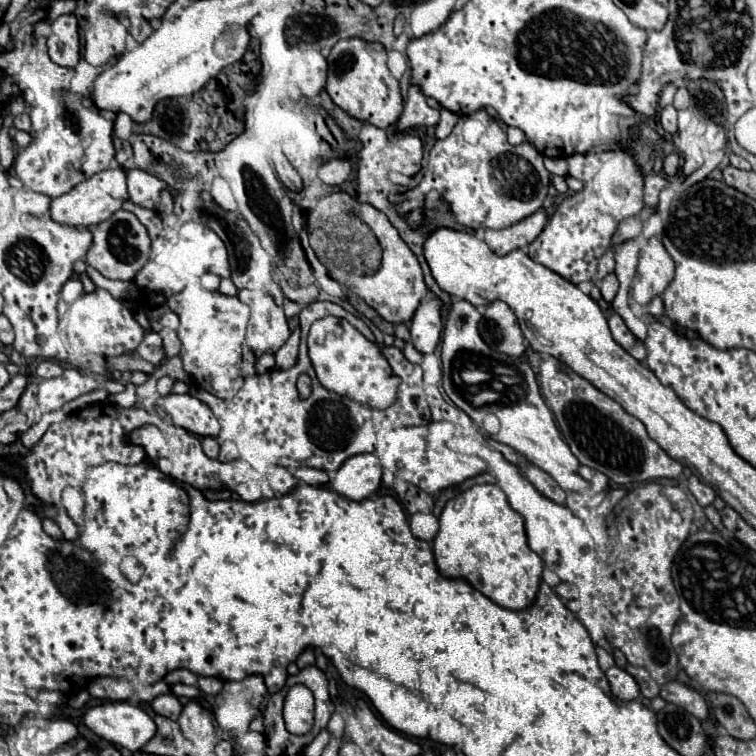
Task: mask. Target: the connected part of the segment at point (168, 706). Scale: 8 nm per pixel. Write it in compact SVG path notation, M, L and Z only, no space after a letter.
M161 694L157 696L153 702L151 702L151 708L155 714L159 716L165 716L165 718L171 718L171 720L177 720L179 714L181 714L181 700L171 696L171 694Z

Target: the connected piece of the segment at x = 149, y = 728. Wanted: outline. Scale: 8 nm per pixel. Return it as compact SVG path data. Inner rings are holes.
M103 702L91 706L83 714L83 722L97 736L119 744L129 752L137 752L153 738L155 722L139 706L129 702Z

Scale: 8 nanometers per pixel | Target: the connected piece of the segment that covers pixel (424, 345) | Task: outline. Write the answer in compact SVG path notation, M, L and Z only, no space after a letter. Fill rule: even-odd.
M429 292L423 298L417 314L409 322L411 344L421 354L433 354L439 344L439 338L441 338L439 308L441 308L441 300L433 292Z

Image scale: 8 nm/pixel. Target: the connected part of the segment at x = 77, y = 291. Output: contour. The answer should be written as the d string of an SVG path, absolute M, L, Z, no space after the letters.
M69 280L69 282L63 286L61 298L63 298L67 304L71 304L71 302L75 302L81 294L83 294L83 286L81 286L81 282L79 282L79 280Z

